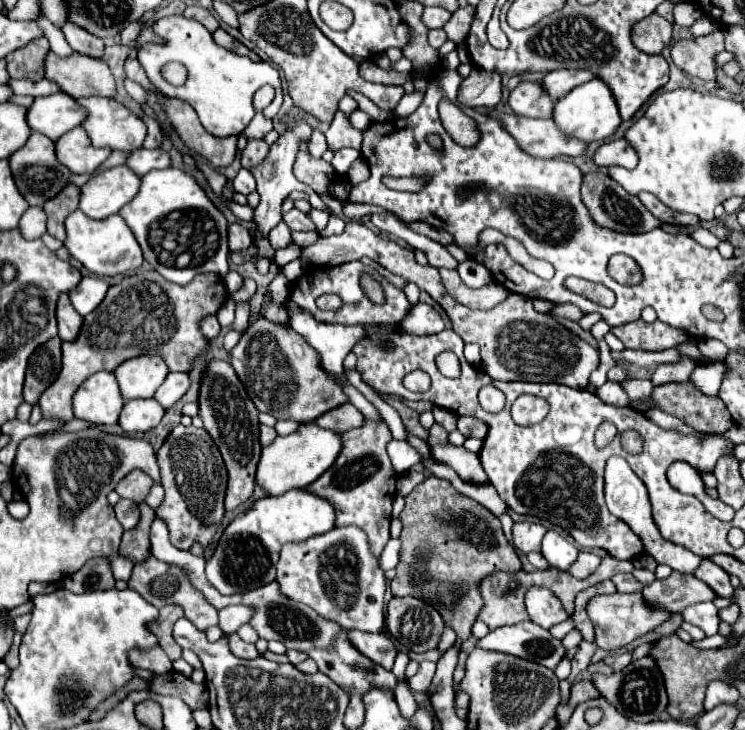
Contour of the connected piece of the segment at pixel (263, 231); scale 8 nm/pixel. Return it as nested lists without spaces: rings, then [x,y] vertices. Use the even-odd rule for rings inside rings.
[[[290,123],[286,127],[286,131],[278,137],[278,141],[270,147],[270,153],[264,159],[264,163],[260,163],[258,167],[252,169],[252,175],[254,175],[256,185],[258,185],[256,191],[260,193],[260,205],[254,209],[254,223],[256,223],[256,229],[262,237],[266,237],[270,233],[270,229],[282,221],[282,201],[284,201],[284,197],[288,197],[296,189],[302,189],[308,194],[309,202],[313,207],[330,213],[321,197],[312,188],[300,183],[292,173],[292,165],[294,165],[294,159],[296,159],[296,153],[298,153],[298,143],[304,141],[304,139],[310,139],[310,133],[312,133],[310,125]]]

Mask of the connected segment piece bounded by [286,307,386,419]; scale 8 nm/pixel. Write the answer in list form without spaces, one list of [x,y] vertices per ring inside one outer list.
[[[294,307],[294,309],[286,309],[286,311],[288,311],[288,315],[290,315],[292,329],[294,329],[296,333],[300,333],[300,335],[308,341],[308,345],[310,345],[314,351],[318,351],[320,361],[322,361],[322,369],[334,377],[334,381],[342,387],[342,391],[344,391],[344,395],[350,399],[350,403],[352,403],[354,407],[358,407],[358,409],[364,413],[364,417],[368,417],[368,419],[380,419],[380,413],[374,409],[374,405],[368,403],[368,401],[364,399],[364,395],[362,395],[358,389],[354,389],[354,385],[350,385],[346,373],[344,373],[342,363],[344,363],[344,357],[350,353],[352,345],[354,345],[358,339],[362,339],[362,337],[368,335],[368,333],[374,333],[374,331],[386,331],[386,329],[380,329],[380,327],[366,329],[366,327],[346,327],[346,325],[318,323],[312,315],[306,315],[306,311],[298,311],[298,307]]]

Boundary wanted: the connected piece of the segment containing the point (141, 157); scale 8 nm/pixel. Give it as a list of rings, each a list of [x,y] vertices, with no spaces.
[[[136,149],[128,155],[126,165],[138,175],[146,175],[152,169],[166,169],[170,167],[170,157],[160,149]]]

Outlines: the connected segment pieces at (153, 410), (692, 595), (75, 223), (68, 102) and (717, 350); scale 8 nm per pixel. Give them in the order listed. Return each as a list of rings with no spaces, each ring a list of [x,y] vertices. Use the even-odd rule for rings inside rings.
[[[134,399],[124,403],[118,423],[126,433],[150,431],[160,423],[162,415],[164,411],[154,399]]]
[[[672,571],[668,579],[656,579],[642,589],[646,605],[652,609],[664,609],[668,613],[680,613],[688,605],[700,601],[712,601],[716,593],[700,579],[688,573]]]
[[[74,211],[66,217],[66,241],[64,247],[70,251],[74,259],[78,259],[90,273],[98,277],[116,277],[126,275],[142,265],[142,249],[134,239],[130,227],[124,223],[120,215],[110,215],[102,221],[90,219],[82,215],[82,211]]]
[[[62,91],[48,97],[36,97],[26,113],[30,129],[50,137],[52,141],[78,127],[82,117],[86,117],[86,111],[82,111],[82,107],[78,107],[74,99]]]
[[[704,339],[704,341],[698,341],[698,349],[704,357],[712,359],[712,361],[724,361],[728,349],[724,343],[716,341],[716,339]]]

